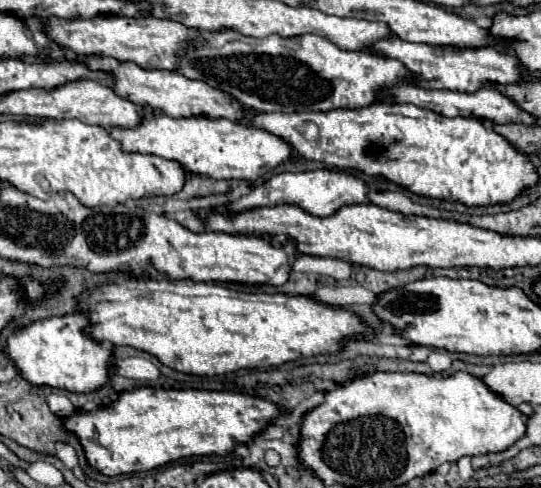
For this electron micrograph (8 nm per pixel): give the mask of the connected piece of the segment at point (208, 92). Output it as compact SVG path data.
M75 55L71 61L79 61L85 63L91 71L103 71L111 77L111 89L127 99L133 101L137 105L143 107L151 107L155 111L161 111L169 117L193 117L193 115L205 115L209 119L231 119L231 121L241 121L245 115L245 109L233 101L233 97L225 97L225 93L221 93L219 89L213 89L209 85L205 85L203 81L189 81L185 77L181 77L175 71L163 71L163 69L141 69L139 65L133 65L131 61L117 61L113 57L99 57L99 55L91 55L91 57L83 57L83 55Z

